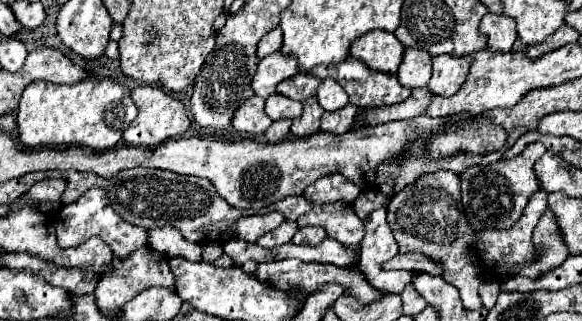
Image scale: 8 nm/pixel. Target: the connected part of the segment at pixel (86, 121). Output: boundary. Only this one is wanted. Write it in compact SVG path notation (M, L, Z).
M89 76L75 84L51 84L45 80L31 82L19 102L17 128L23 148L43 146L85 146L91 150L115 148L125 128L137 116L131 90L113 78Z

